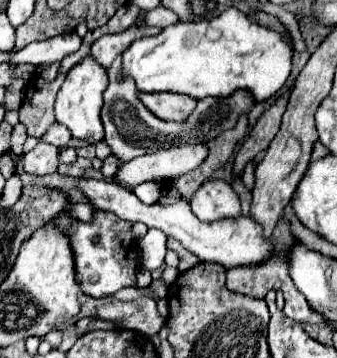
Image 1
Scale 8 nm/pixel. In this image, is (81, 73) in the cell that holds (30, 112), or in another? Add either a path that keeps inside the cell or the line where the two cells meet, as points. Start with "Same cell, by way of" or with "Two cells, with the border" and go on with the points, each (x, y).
Two cells, with the border (56, 122), (54, 116), (54, 104), (56, 101), (56, 96), (62, 84), (64, 83), (64, 80), (66, 79), (68, 72)

